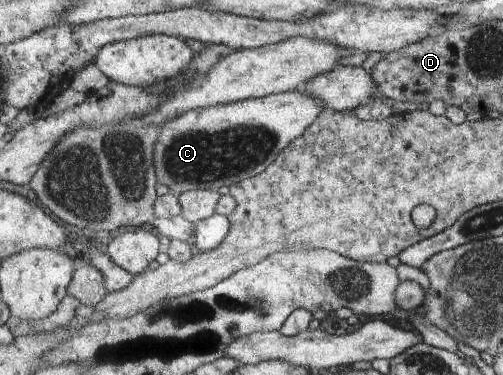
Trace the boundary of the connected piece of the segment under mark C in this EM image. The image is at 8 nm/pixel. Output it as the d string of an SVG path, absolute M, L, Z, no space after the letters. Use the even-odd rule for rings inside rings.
M302 88L184 114L163 125L154 154L158 182L181 195L190 190L217 191L223 186L231 187L239 184L239 181L253 178L275 163L291 143L303 137L307 129L320 117L323 109L325 107L322 102Z

